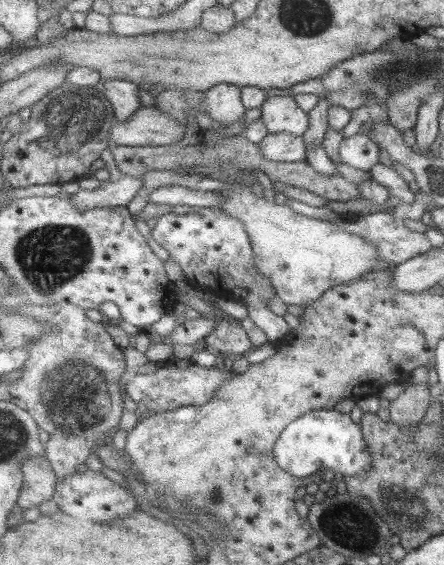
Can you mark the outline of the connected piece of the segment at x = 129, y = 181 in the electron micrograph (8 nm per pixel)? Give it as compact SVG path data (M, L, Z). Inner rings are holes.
M110 151L108 160L108 168L112 171L112 179L104 181L97 189L79 190L72 200L76 206L80 208L104 208L108 206L126 207L134 196L142 190L144 180L120 170L114 151ZM112 158L112 162L110 162Z

